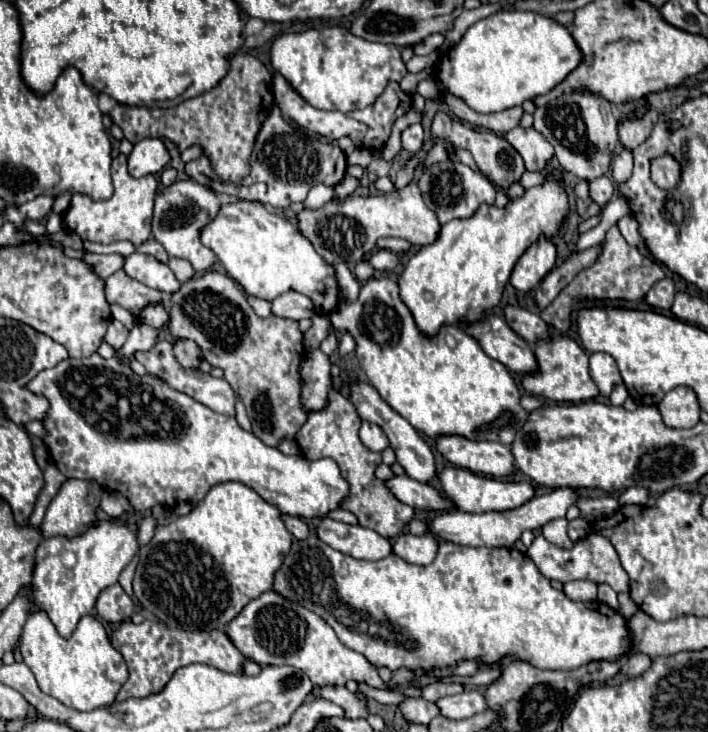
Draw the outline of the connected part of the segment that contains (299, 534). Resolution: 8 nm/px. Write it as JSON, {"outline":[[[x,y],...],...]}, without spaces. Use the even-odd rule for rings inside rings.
{"outline":[[[284,516],[284,522],[286,522],[286,528],[292,532],[292,536],[296,540],[306,540],[310,536],[310,530],[308,530],[308,524],[302,520],[302,518],[296,518],[296,516]]]}

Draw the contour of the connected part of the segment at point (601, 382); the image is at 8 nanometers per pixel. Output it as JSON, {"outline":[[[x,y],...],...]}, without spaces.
{"outline":[[[596,352],[590,356],[590,376],[596,382],[602,396],[610,396],[614,386],[622,384],[616,360],[606,352]]]}

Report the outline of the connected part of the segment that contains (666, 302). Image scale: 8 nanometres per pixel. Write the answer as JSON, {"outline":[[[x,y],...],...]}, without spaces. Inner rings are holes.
{"outline":[[[664,278],[650,288],[650,292],[646,294],[646,302],[658,310],[670,310],[674,302],[674,294],[676,294],[674,282],[670,278]]]}

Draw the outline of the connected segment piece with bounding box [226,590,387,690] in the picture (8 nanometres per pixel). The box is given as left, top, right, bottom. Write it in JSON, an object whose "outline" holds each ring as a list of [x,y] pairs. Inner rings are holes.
{"outline":[[[274,590],[264,592],[260,598],[246,604],[244,610],[228,624],[226,634],[230,642],[246,658],[258,662],[260,666],[268,666],[268,664],[296,666],[304,674],[308,674],[312,684],[318,688],[344,686],[348,680],[356,680],[356,682],[368,682],[370,686],[376,688],[387,689],[384,680],[378,676],[378,670],[360,652],[346,648],[338,640],[336,632],[316,612],[310,612],[308,608],[302,608],[300,604],[286,600],[284,596],[278,596],[278,592]],[[306,630],[308,630],[308,642],[306,642]],[[256,634],[258,634],[258,648],[256,648]]]}

